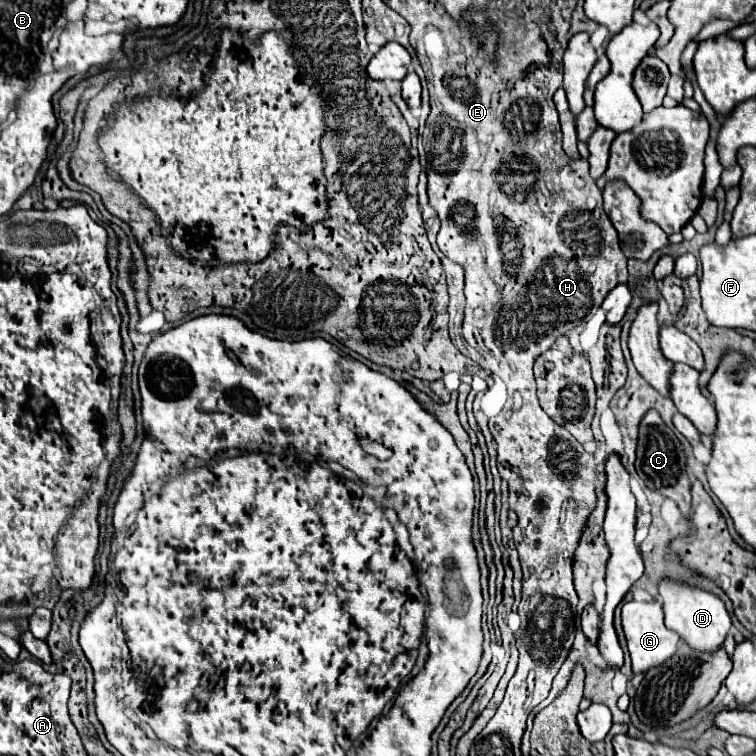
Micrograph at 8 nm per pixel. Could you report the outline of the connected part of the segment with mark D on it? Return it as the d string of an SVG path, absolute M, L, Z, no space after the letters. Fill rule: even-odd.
M662 582L660 596L664 602L666 628L678 632L680 640L684 640L690 648L698 652L716 652L724 644L728 632L732 630L732 622L724 608L724 602L718 596L678 582Z

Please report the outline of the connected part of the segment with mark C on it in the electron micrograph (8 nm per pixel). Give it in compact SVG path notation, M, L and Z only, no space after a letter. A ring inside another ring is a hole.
M654 410L646 412L646 416L642 416L642 424L638 426L638 448L634 466L638 476L650 490L666 498L672 498L678 504L684 518L690 514L690 480L686 476L686 456L682 444L678 442L674 430L668 428L662 416L658 416L658 412Z

